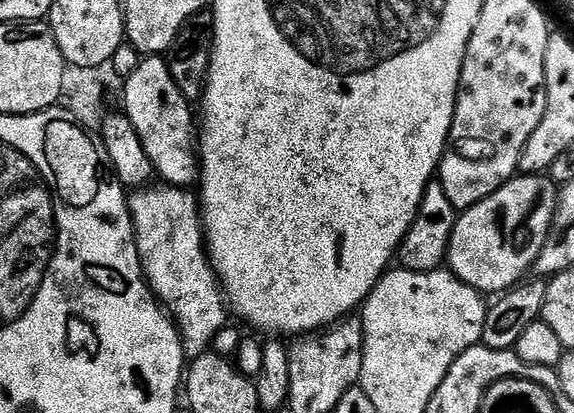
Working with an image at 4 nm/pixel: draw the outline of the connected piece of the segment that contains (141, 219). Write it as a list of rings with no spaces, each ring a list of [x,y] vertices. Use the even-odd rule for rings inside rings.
[[[172,186],[161,188],[146,187],[128,197],[129,215],[132,217],[132,231],[136,241],[137,255],[141,257],[141,267],[150,288],[159,297],[160,303],[171,313],[181,336],[181,346],[186,357],[203,355],[212,345],[213,338],[220,328],[227,324],[227,300],[217,282],[217,275],[209,264],[205,237],[201,227],[199,200],[192,191]]]

